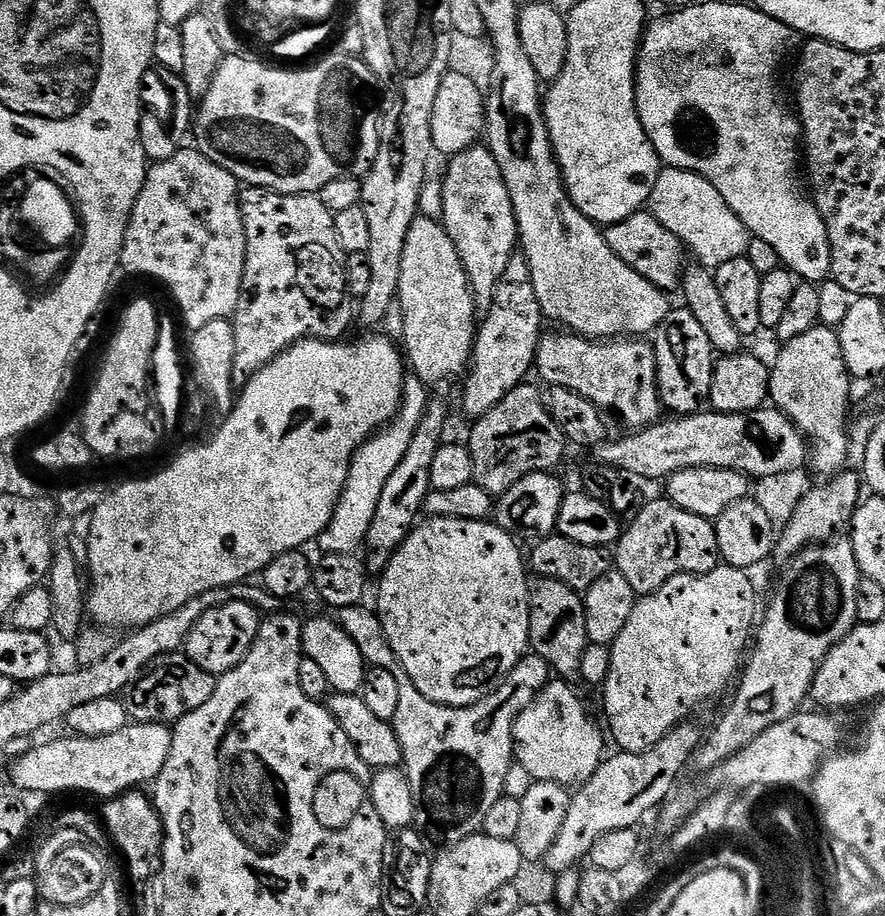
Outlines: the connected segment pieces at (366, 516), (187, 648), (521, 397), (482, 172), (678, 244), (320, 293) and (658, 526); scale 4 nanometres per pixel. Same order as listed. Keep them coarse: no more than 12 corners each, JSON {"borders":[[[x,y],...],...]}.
{"borders":[[[414,374],[392,423],[352,456],[320,552],[365,543],[430,399]],[[231,598],[196,619],[182,645],[217,678],[247,656],[262,619]],[[529,386],[475,421],[472,478],[497,498],[564,456]],[[492,149],[447,161],[442,223],[477,309],[518,248]],[[651,211],[603,233],[610,250],[665,294],[681,287],[685,246]],[[240,194],[231,383],[339,341],[346,253],[319,195]],[[667,498],[633,515],[615,571],[638,594],[721,558],[715,523]]]}

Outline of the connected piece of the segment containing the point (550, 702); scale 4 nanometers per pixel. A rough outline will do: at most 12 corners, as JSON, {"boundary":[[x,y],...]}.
{"boundary":[[560,678],[512,723],[533,781],[576,786],[605,759],[583,702]]}

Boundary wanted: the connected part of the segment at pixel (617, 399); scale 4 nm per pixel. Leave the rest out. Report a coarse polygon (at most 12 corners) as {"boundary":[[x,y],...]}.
{"boundary":[[545,333],[536,366],[620,424],[661,415],[647,339]]}

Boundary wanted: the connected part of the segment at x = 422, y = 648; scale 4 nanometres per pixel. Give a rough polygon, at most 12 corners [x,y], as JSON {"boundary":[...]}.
{"boundary":[[417,523],[375,611],[410,682],[475,704],[529,651],[511,531]]}

